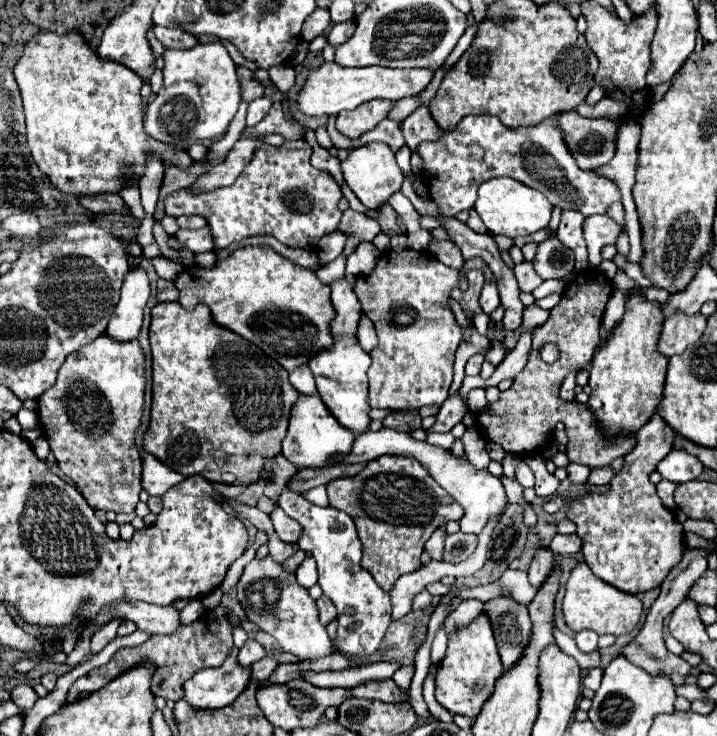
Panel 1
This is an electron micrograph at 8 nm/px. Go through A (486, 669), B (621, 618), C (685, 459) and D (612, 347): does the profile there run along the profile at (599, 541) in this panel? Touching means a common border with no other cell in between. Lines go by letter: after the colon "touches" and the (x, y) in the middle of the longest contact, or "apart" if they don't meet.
A: apart
B: touches (607, 582)
C: touches (663, 458)
D: touches (646, 422)

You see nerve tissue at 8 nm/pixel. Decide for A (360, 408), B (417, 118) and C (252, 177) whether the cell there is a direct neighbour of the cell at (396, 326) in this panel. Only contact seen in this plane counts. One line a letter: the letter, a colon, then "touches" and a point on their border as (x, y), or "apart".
A: touches (368, 381)
B: apart
C: apart

